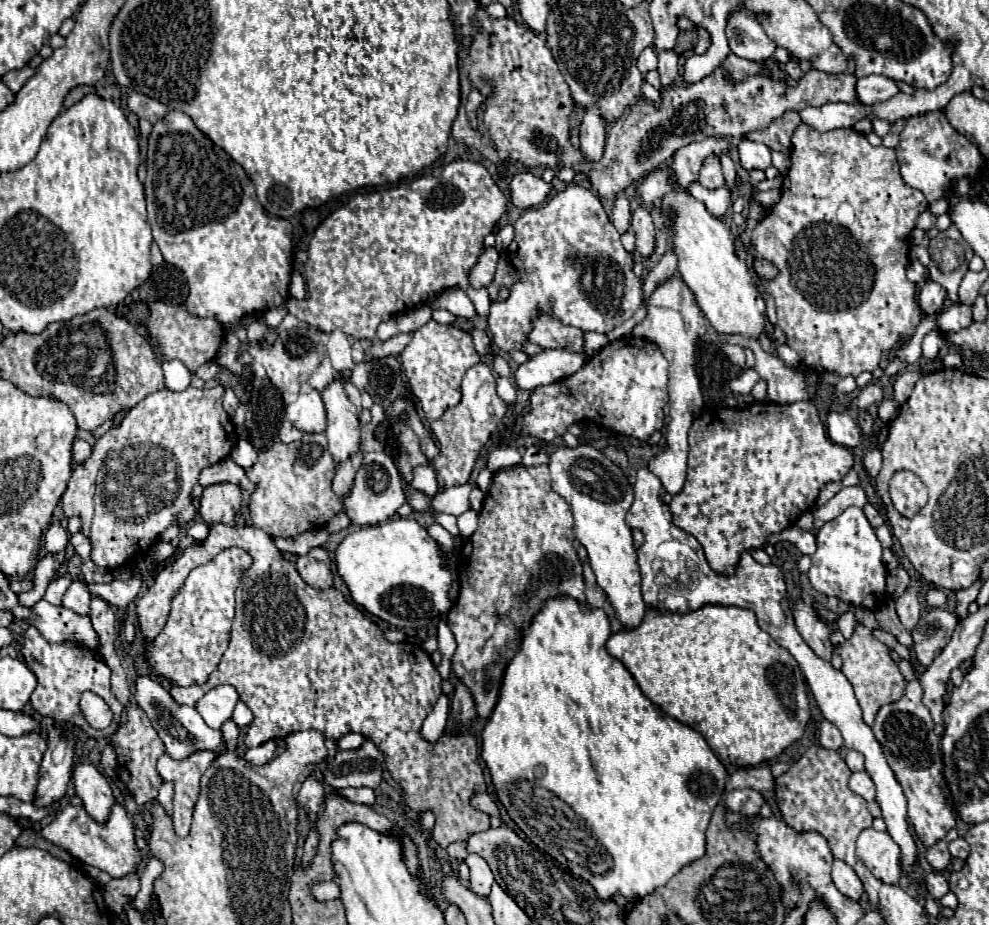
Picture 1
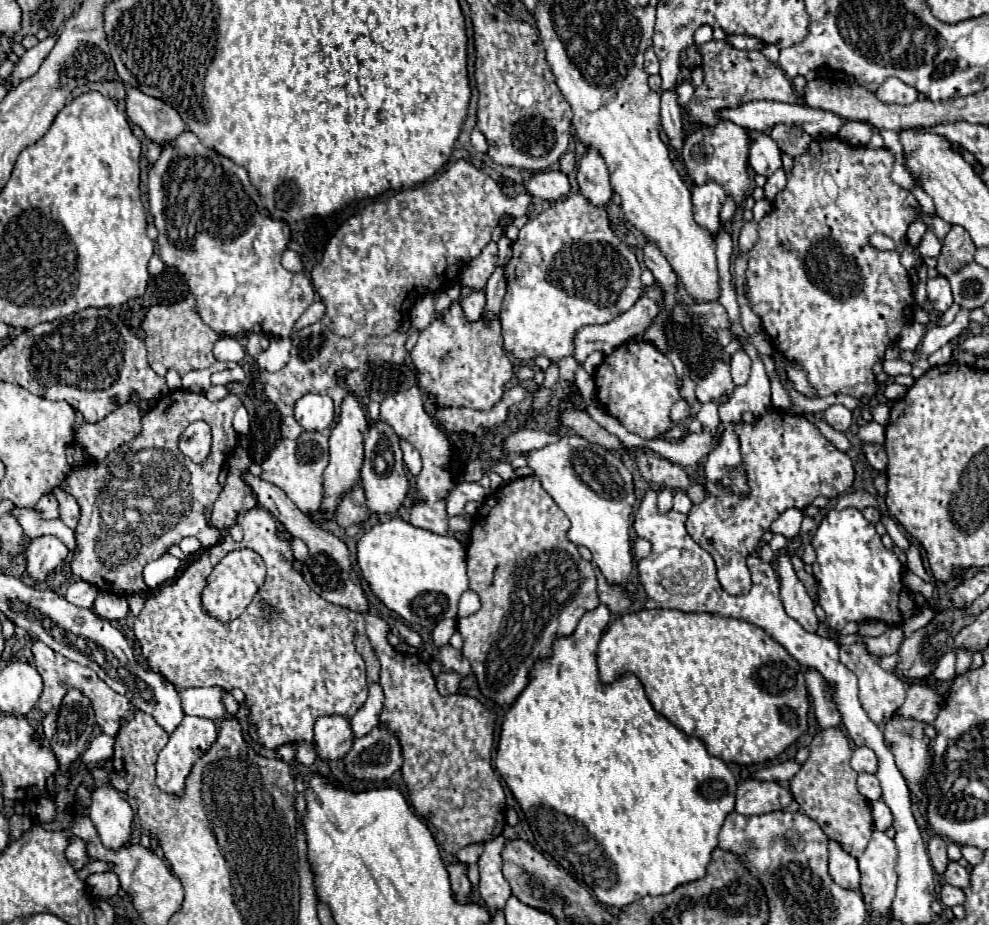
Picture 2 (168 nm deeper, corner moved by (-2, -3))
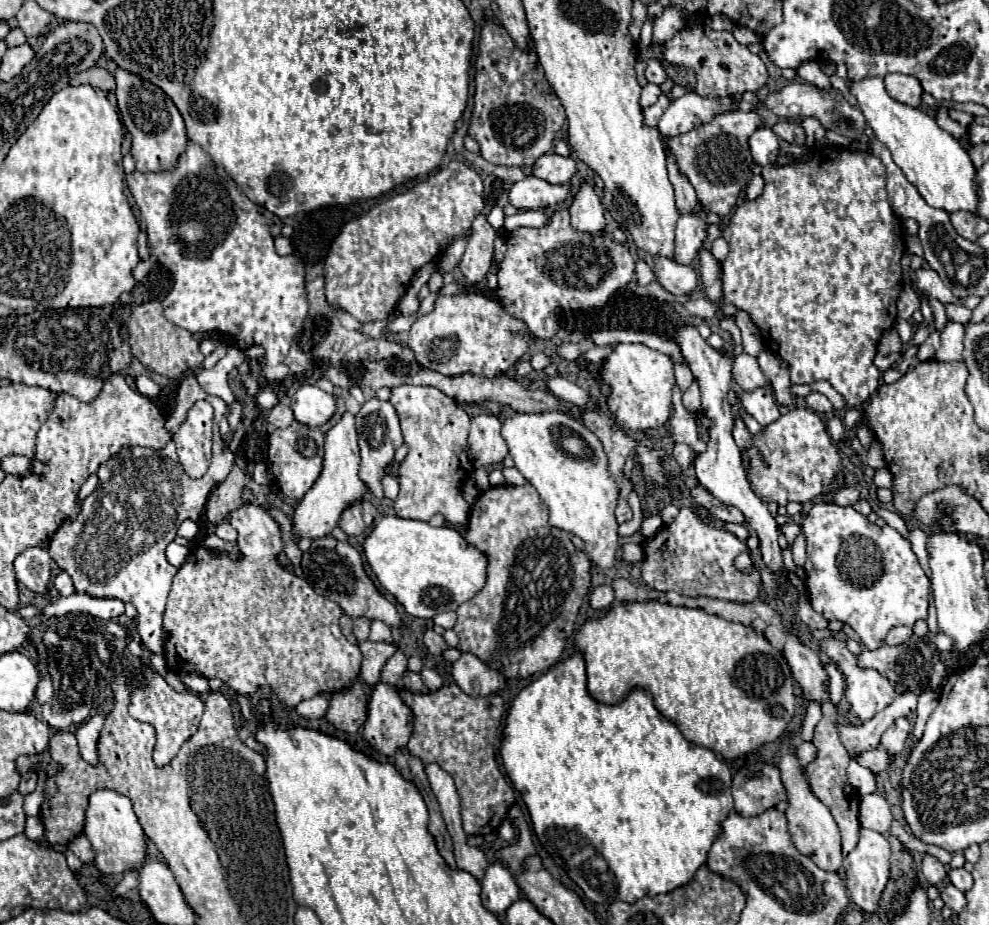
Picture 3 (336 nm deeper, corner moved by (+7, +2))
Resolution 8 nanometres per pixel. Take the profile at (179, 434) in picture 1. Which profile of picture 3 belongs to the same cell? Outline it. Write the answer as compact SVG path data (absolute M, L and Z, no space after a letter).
M195 375L181 381L175 411L167 419L167 431L173 435L179 429L185 417L185 407L191 407L197 399L209 401L215 409L211 465L201 479L189 479L179 467L173 441L161 451L127 447L99 467L99 485L95 493L83 501L79 517L63 523L49 543L49 555L73 579L75 591L85 591L97 599L121 599L137 607L137 631L143 645L153 653L165 651L167 631L163 625L163 613L171 581L177 573L177 567L165 559L165 547L175 539L177 529L185 519L199 519L211 489L229 475L235 461L231 459L231 451L221 439L217 425L227 405L223 399L207 395Z

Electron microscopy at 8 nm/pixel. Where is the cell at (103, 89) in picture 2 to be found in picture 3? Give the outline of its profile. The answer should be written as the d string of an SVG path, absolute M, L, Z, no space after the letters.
M91 67L87 71L81 71L75 79L71 79L73 85L91 85L101 91L113 91L115 89L115 79L109 71L101 67Z

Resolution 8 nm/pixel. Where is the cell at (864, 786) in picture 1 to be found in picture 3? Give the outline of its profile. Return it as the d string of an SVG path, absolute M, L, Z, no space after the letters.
M855 759L849 761L847 779L849 779L849 783L853 785L853 789L857 789L859 795L875 793L875 777L873 777L873 773L871 773L867 767L859 765Z

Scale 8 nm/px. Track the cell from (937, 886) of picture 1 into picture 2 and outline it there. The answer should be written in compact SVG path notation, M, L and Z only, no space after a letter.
M942 884L942 888L940 888L940 900L942 900L944 906L952 908L952 906L964 902L964 892L960 888L956 888L956 886Z

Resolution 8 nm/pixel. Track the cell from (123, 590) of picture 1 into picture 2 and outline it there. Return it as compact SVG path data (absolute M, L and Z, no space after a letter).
M164 554L158 560L146 564L146 568L144 568L144 584L150 590L154 590L154 588L162 586L164 582L172 580L176 576L178 568L180 568L180 560L170 556L170 554Z

